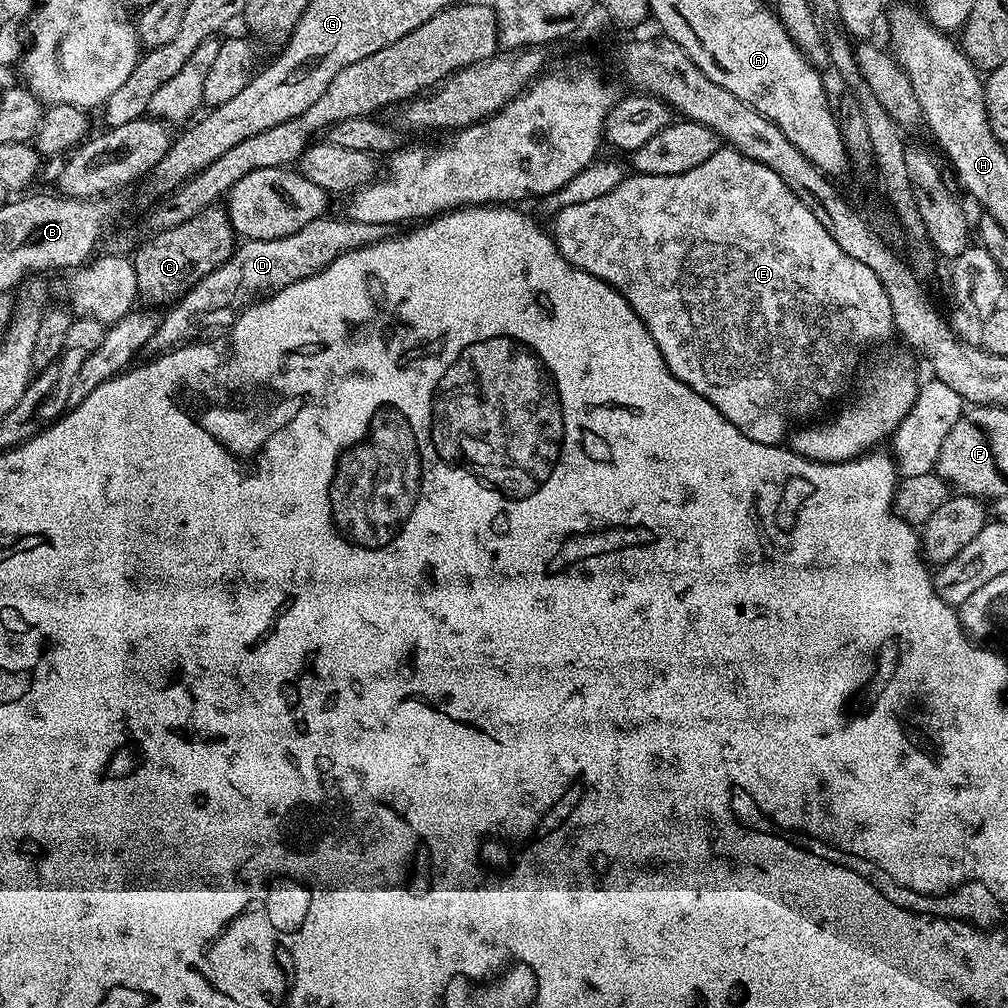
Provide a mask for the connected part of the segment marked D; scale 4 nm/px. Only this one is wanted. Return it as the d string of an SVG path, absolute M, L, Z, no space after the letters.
M325 214L289 237L269 241L245 239L227 262L212 272L207 272L165 311L169 311L168 313L160 316L160 325L154 330L147 351L152 354L170 352L181 344L195 341L199 337L196 335L203 328L227 329L248 305L302 278L318 274L323 268L330 266L330 262L350 250L387 240L390 235L389 225L386 224L339 219L335 220L332 214Z

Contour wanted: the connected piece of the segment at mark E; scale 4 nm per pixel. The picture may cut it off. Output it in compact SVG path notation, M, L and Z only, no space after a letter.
M727 146L721 147L714 158L706 158L702 166L686 170L686 174L627 175L623 182L614 186L614 190L610 190L610 194L602 194L602 198L594 198L591 202L566 206L555 213L554 220L554 239L560 253L576 268L594 274L594 278L621 292L626 302L630 302L634 314L642 318L646 330L650 330L654 342L658 342L670 372L686 382L694 394L702 394L710 406L734 422L734 426L738 426L746 438L754 438L754 442L783 445L794 426L807 421L804 419L811 412L826 407L843 390L844 383L852 376L852 368L859 366L868 344L878 344L894 334L890 298L886 298L886 290L878 274L874 274L870 266L858 262L858 258L850 258L850 254L846 254L846 250L842 250L842 246L838 246L838 242L826 234L826 226L814 218L810 206L806 206L806 202L802 202L802 198L798 198L798 194L794 194L794 190L790 190L790 186L786 186L786 182L782 182L774 170L770 170L770 166L746 158L741 152Z

